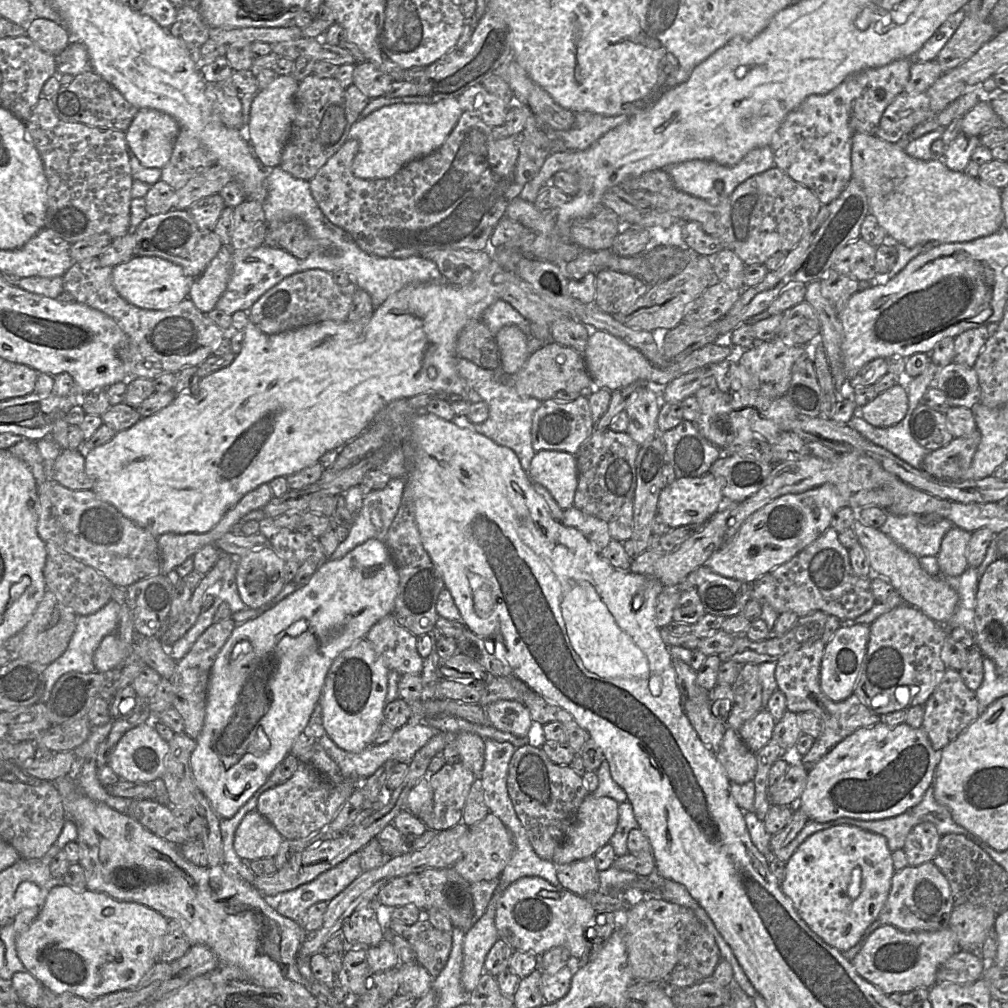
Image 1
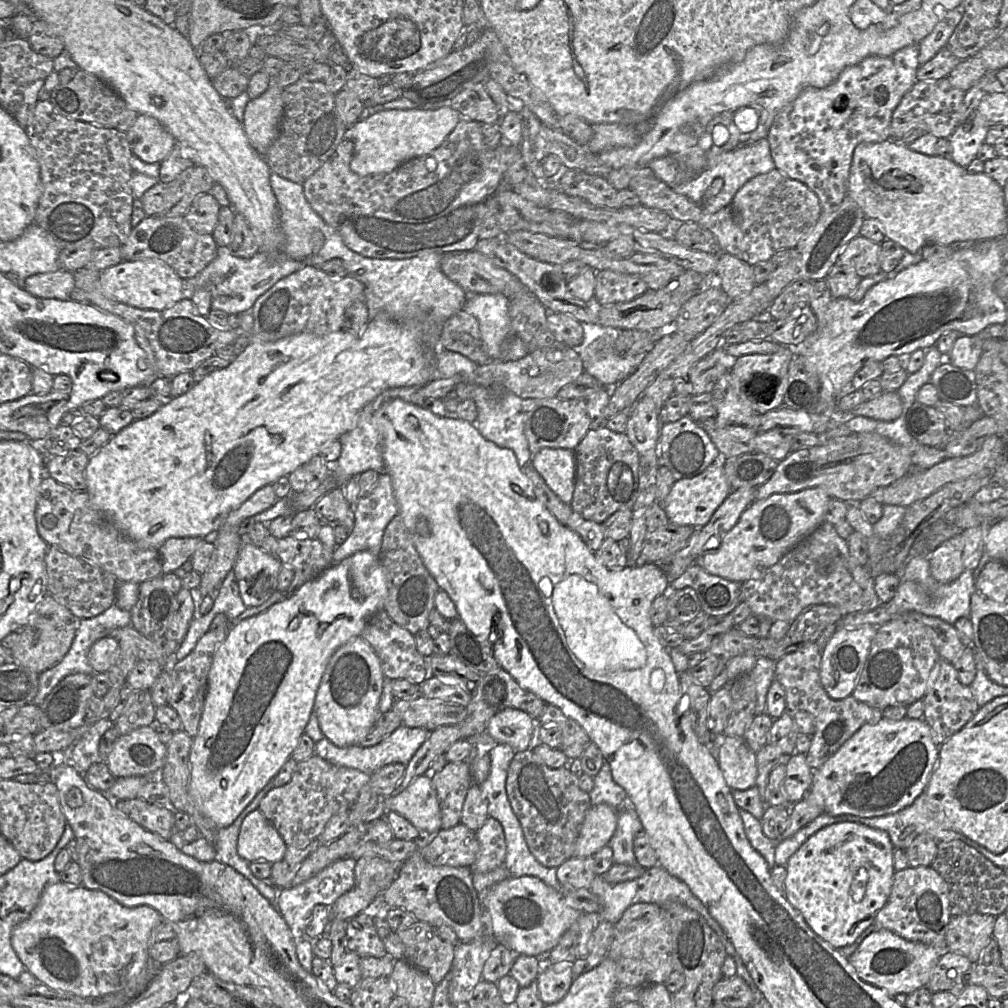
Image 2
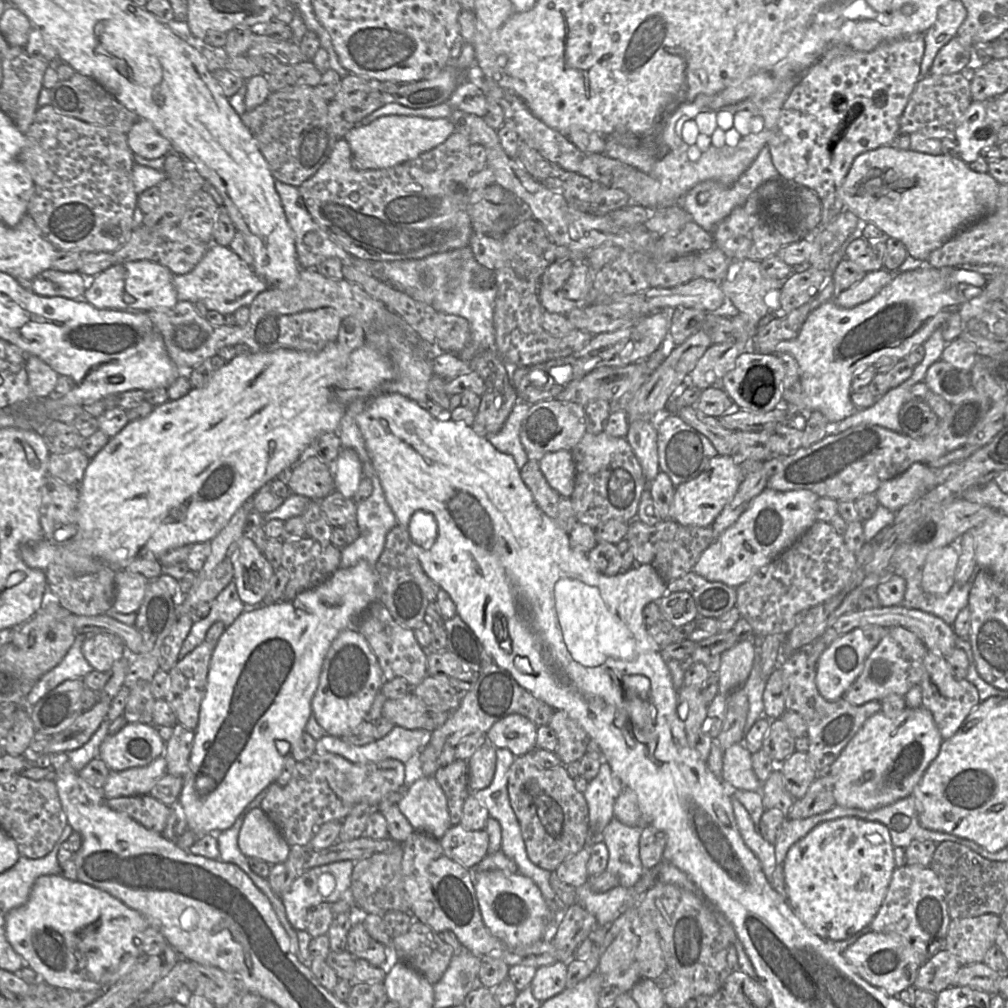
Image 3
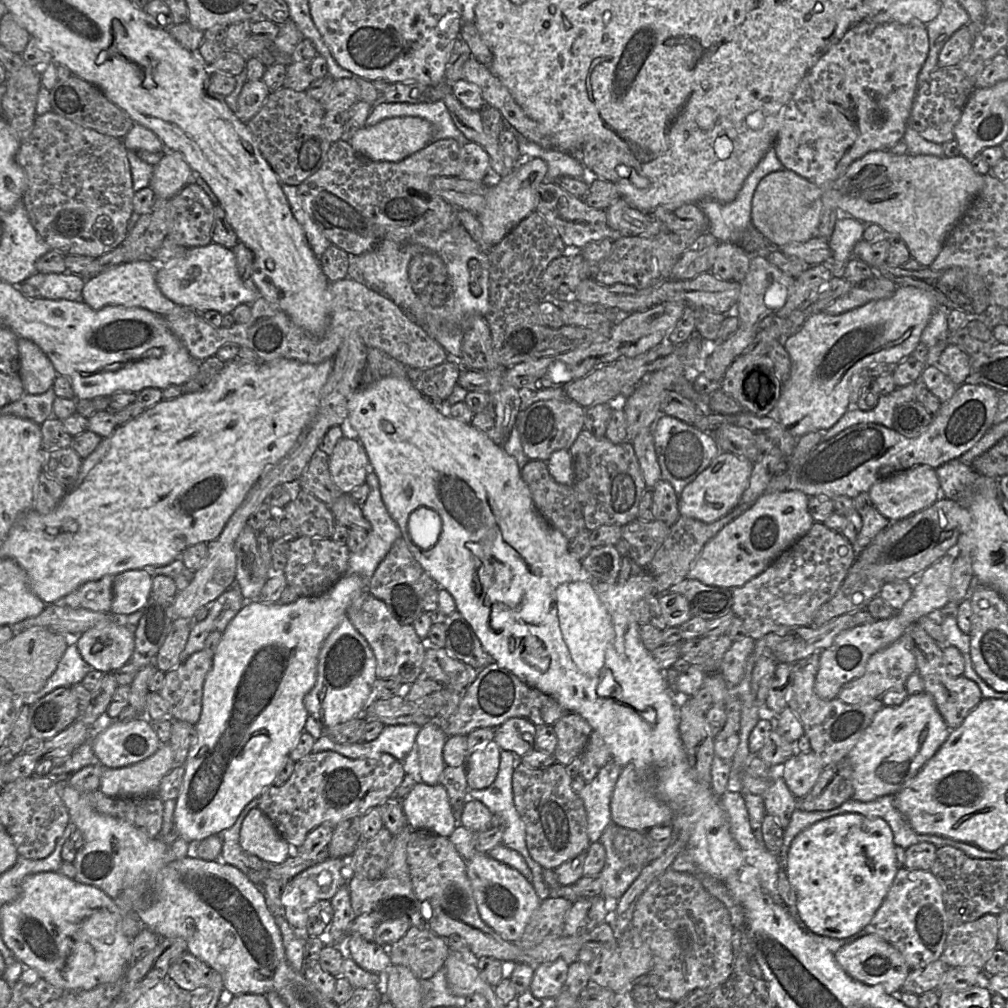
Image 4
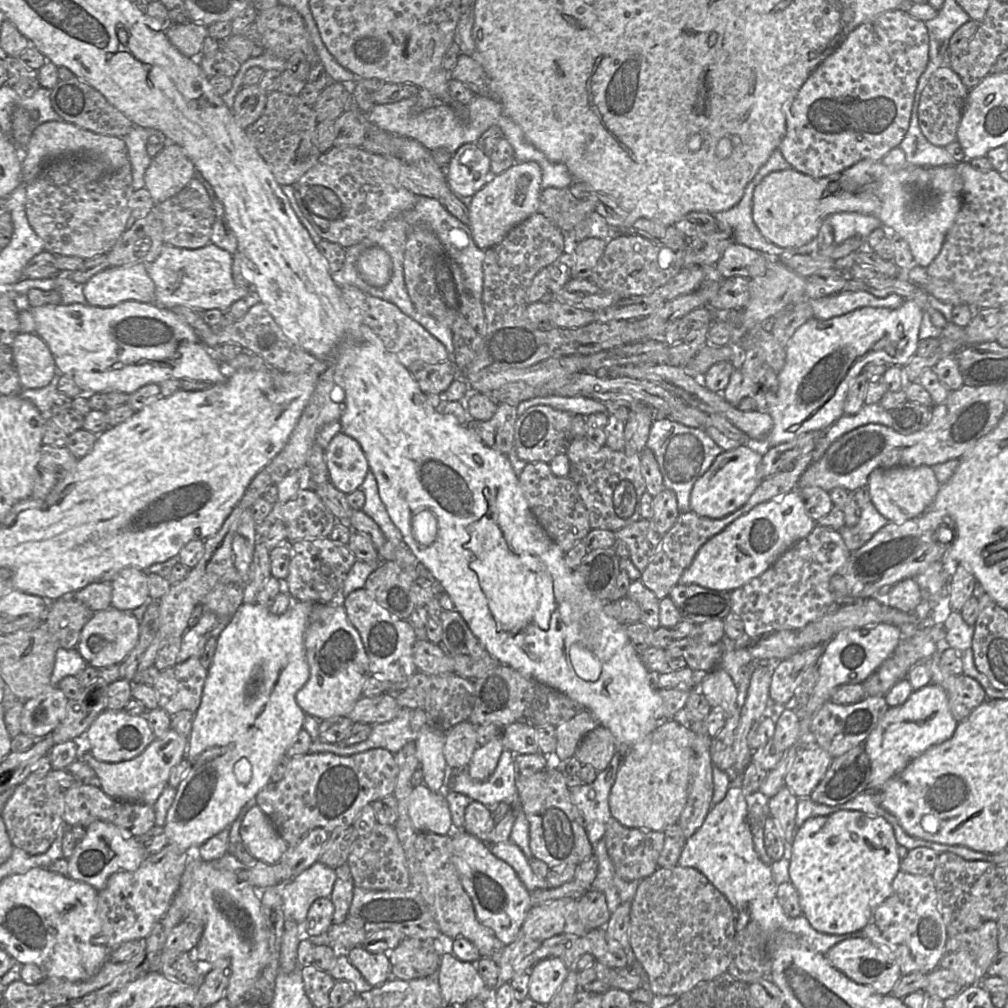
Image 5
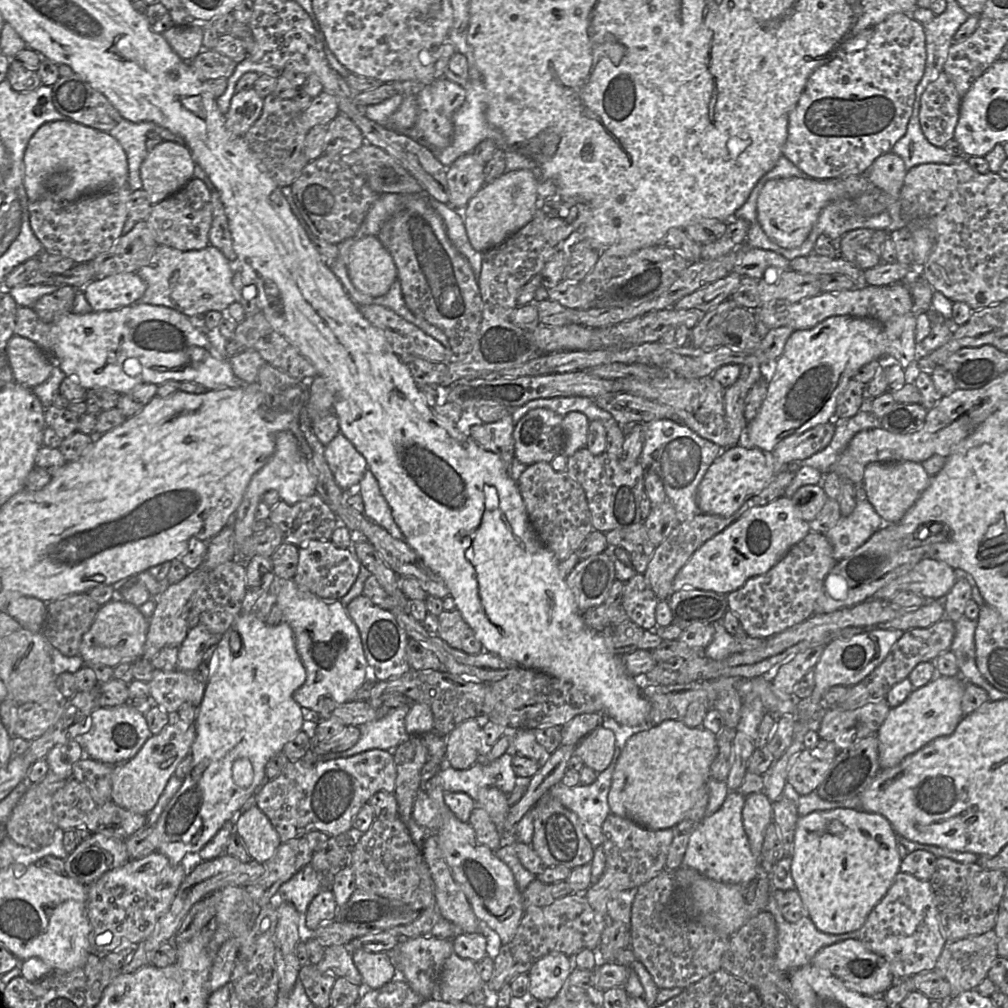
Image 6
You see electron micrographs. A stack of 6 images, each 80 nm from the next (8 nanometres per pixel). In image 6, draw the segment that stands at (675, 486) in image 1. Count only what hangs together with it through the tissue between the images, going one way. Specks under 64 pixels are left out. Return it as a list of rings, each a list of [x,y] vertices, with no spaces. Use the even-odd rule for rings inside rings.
[[[740,443],[724,448],[699,483],[696,503],[702,514],[729,517],[747,500],[764,490],[780,470],[772,454],[759,448]]]

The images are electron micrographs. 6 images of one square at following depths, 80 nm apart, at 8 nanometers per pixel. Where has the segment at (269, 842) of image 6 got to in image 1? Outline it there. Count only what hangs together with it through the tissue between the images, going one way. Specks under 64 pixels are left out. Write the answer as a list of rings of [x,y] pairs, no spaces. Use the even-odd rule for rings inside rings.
[[[257,810],[240,822],[233,841],[236,854],[246,862],[275,858],[284,838]]]

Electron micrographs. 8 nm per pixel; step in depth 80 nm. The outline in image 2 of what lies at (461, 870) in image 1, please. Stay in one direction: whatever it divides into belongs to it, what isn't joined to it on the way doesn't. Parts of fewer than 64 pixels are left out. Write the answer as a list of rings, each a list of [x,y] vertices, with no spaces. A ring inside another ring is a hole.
[[[488,817],[476,832],[479,852],[469,867],[472,873],[487,873],[503,866],[506,859],[506,842],[502,825],[493,817]]]

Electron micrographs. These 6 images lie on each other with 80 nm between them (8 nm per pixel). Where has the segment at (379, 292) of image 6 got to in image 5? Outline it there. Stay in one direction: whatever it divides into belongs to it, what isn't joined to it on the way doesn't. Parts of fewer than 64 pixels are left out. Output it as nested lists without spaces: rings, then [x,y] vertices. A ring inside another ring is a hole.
[[[372,247],[359,256],[357,270],[367,284],[379,288],[389,283],[393,273],[393,264],[385,250]]]

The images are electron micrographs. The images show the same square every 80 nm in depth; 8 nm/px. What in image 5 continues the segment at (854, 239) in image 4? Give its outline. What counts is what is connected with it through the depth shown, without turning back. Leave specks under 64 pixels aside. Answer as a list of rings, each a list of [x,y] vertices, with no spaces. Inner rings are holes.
[[[837,212],[825,219],[833,228],[834,244],[842,243],[853,236],[866,241],[868,235],[882,225],[878,218],[856,212]]]

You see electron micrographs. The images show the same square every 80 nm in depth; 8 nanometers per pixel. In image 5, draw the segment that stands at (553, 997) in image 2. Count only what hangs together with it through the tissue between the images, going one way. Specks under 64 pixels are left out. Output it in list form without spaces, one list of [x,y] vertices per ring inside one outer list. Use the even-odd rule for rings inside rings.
[[[559,957],[540,960],[530,970],[528,996],[547,1005],[565,981],[569,970]]]

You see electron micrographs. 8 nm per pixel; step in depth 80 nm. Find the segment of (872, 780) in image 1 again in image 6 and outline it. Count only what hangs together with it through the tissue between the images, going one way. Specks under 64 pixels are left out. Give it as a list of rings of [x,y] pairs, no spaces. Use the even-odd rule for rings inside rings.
[[[936,675],[928,684],[914,689],[900,705],[891,708],[878,729],[879,765],[881,769],[897,766],[907,756],[915,753],[938,737],[951,735],[964,717],[961,701],[965,680],[960,676]]]

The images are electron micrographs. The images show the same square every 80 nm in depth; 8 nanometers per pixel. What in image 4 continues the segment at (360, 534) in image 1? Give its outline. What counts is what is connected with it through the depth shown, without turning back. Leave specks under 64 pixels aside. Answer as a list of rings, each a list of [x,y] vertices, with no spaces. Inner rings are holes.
[[[369,472],[366,483],[370,488],[365,503],[361,506],[363,516],[370,522],[367,543],[361,552],[351,553],[346,575],[357,574],[367,583],[393,543],[401,536],[397,523],[391,518],[381,496],[377,475]]]

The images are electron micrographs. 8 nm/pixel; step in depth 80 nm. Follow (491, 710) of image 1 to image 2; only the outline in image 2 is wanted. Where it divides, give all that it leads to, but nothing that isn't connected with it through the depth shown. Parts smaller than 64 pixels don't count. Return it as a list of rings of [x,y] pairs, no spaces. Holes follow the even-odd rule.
[[[506,708],[491,717],[486,732],[498,743],[505,743],[517,752],[522,752],[537,740],[537,724],[529,714]]]

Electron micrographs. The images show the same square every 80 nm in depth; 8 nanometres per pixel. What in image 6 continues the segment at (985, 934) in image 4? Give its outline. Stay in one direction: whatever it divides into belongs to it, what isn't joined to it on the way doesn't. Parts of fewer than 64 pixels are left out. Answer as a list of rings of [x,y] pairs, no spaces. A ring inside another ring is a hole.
[[[992,929],[980,935],[947,941],[934,970],[948,981],[951,987],[951,997],[954,997],[965,991],[976,989],[987,977],[989,969],[997,957],[997,936]]]

